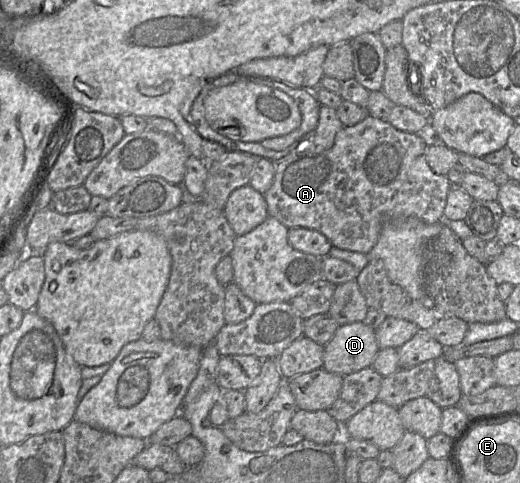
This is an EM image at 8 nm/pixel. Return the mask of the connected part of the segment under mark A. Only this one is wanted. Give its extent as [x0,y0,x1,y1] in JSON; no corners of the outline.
[264,115,452,254]

